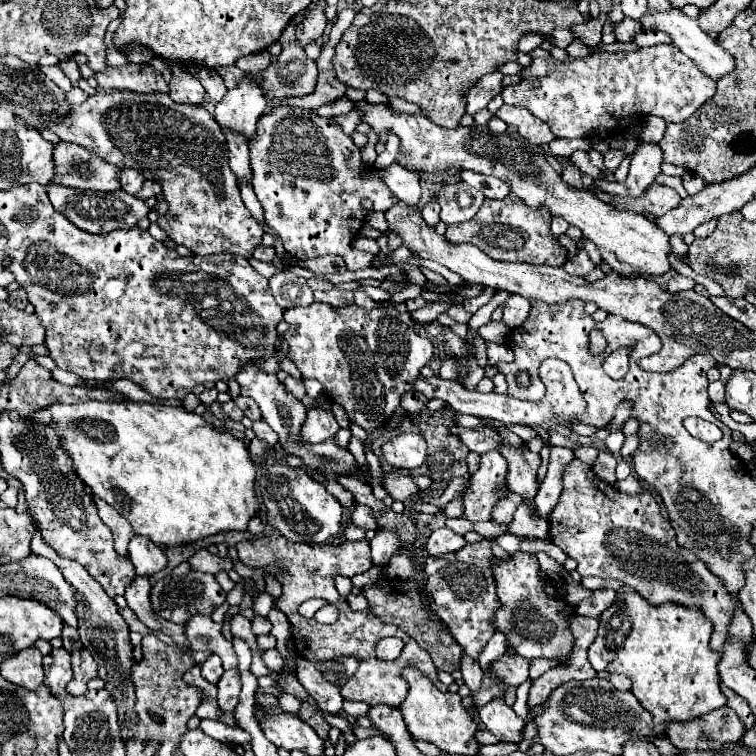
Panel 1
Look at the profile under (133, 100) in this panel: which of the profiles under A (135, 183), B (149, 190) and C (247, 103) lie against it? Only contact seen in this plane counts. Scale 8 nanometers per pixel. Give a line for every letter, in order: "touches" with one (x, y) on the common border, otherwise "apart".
A: touches (136, 170)
B: touches (157, 183)
C: touches (215, 120)

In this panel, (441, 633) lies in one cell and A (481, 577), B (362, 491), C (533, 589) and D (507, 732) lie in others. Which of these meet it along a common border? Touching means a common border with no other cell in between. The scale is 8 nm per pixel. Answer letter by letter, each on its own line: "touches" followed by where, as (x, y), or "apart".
A: touches (452, 635)
B: apart
C: apart
D: apart

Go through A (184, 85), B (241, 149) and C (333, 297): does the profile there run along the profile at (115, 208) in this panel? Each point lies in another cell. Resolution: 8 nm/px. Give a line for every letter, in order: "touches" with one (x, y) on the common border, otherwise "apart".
A: apart
B: apart
C: apart

